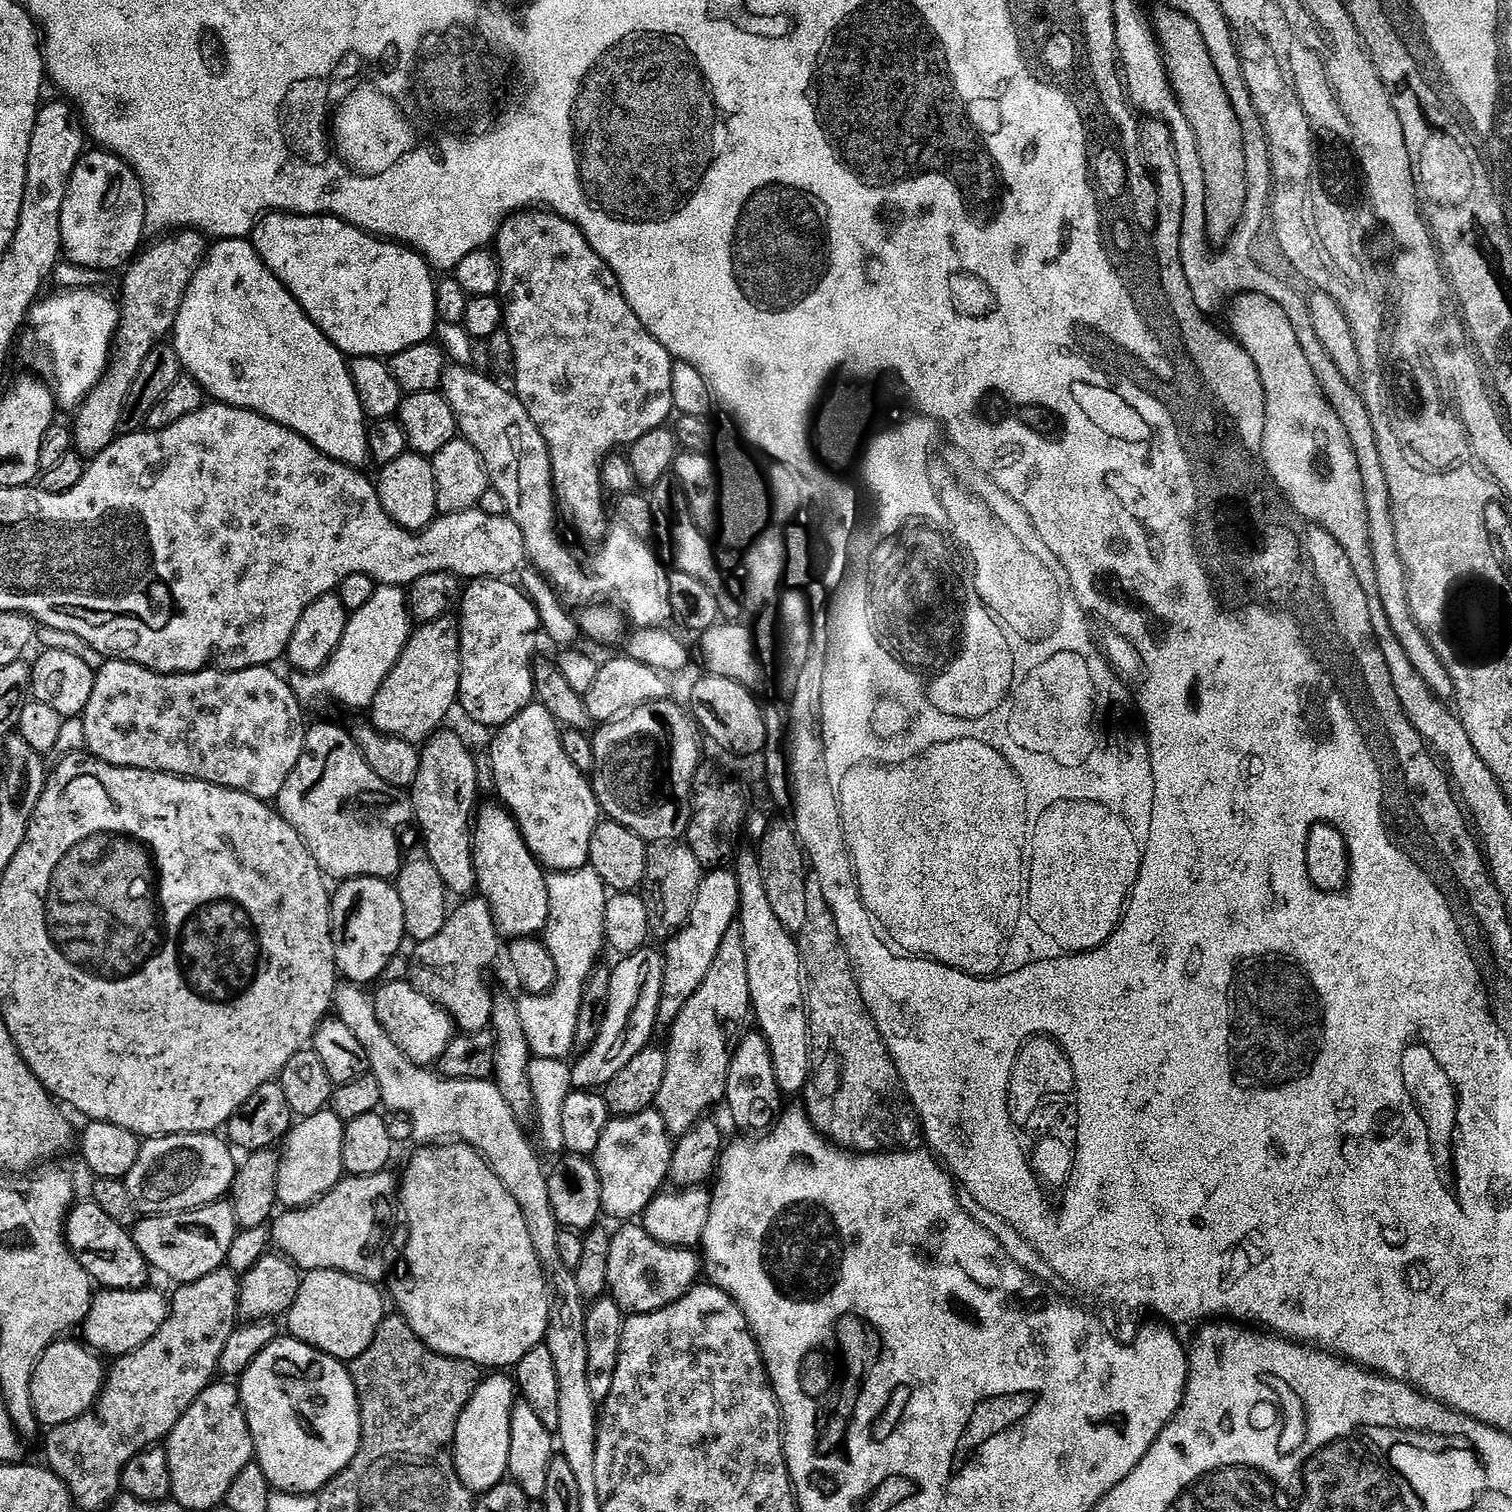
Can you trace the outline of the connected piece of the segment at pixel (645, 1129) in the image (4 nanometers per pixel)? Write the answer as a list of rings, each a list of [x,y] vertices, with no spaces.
[[[649,1106],[629,1116],[617,1116],[609,1119],[606,1130],[602,1130],[602,1138],[598,1138],[598,1146],[590,1159],[598,1170],[600,1183],[600,1207],[605,1213],[612,1215],[616,1222],[628,1222],[639,1217],[645,1205],[662,1186],[663,1180],[669,1179],[672,1171],[673,1137],[668,1137],[670,1125],[664,1121],[662,1114],[655,1107]]]

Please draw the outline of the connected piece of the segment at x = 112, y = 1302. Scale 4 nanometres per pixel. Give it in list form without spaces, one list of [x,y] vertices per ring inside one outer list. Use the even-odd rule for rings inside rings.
[[[152,1286],[130,1290],[106,1288],[97,1291],[92,1298],[90,1314],[86,1314],[82,1325],[85,1336],[83,1339],[89,1348],[108,1358],[137,1352],[146,1342],[150,1342],[150,1338],[154,1338],[154,1334],[158,1334],[158,1330],[166,1322],[169,1303],[169,1297],[155,1292]]]

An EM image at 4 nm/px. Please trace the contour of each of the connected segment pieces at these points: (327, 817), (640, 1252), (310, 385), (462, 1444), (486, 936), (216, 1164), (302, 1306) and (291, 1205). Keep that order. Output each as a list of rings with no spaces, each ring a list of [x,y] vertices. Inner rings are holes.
[[[322,722],[307,729],[304,733],[304,749],[298,758],[294,770],[290,770],[290,778],[286,778],[286,786],[276,796],[274,807],[282,819],[298,822],[298,831],[306,850],[314,858],[321,872],[329,877],[337,876],[337,881],[353,880],[356,876],[373,876],[379,880],[391,881],[400,872],[402,855],[400,856],[400,831],[407,824],[413,823],[412,801],[404,790],[389,790],[388,784],[370,770],[370,766],[354,766],[354,780],[342,780],[340,800],[328,812],[308,812],[304,816],[304,796],[308,796],[308,788],[304,788],[304,764],[308,764],[308,756],[312,752],[328,752],[328,732],[336,732],[341,725],[336,722]]]
[[[628,1222],[615,1233],[608,1242],[608,1287],[621,1313],[657,1312],[677,1298],[683,1296],[697,1283],[696,1271],[700,1264],[691,1247],[663,1244],[654,1239],[643,1226]]]
[[[251,239],[216,240],[209,247],[204,259],[200,261],[200,267],[197,268],[186,294],[182,298],[176,326],[172,329],[170,336],[174,341],[174,347],[180,359],[181,369],[187,375],[195,378],[213,401],[229,404],[235,408],[245,408],[258,413],[260,416],[265,416],[267,420],[278,422],[294,434],[306,438],[306,442],[313,444],[319,452],[326,454],[331,460],[336,460],[339,464],[346,464],[349,468],[360,470],[365,467],[364,463],[366,465],[369,463],[368,424],[362,406],[358,402],[358,394],[354,390],[352,375],[348,373],[349,361],[339,348],[335,348],[323,336],[320,328],[314,326],[314,322],[305,314],[302,306],[298,306],[298,302],[286,290],[283,282],[262,262],[262,258],[256,253],[256,248],[253,246]]]
[[[488,1374],[477,1384],[472,1396],[464,1401],[464,1409],[456,1423],[456,1437],[450,1445],[450,1455],[456,1465],[460,1481],[474,1494],[489,1492],[493,1484],[508,1476],[510,1462],[510,1442],[514,1435],[512,1429],[512,1407],[518,1404],[518,1389],[513,1377],[508,1374]]]
[[[468,898],[451,909],[448,920],[434,934],[434,938],[421,940],[415,945],[412,952],[412,961],[408,964],[407,979],[426,998],[430,998],[452,1019],[453,1025],[460,1032],[480,1032],[489,1027],[492,1020],[492,992],[488,989],[488,971],[496,960],[496,955],[502,952],[502,937],[496,933],[494,918],[487,900],[483,898]]]
[[[183,1132],[177,1136],[154,1136],[145,1139],[140,1145],[140,1153],[127,1176],[123,1177],[130,1202],[134,1202],[141,1217],[163,1216],[165,1212],[185,1212],[191,1208],[200,1208],[221,1199],[231,1189],[238,1160],[235,1160],[233,1149],[219,1135],[207,1132]]]
[[[323,1268],[303,1273],[298,1296],[286,1313],[291,1339],[301,1340],[322,1354],[341,1362],[357,1360],[370,1346],[378,1326],[384,1320],[386,1296],[370,1280],[359,1280],[338,1270]]]
[[[331,1110],[310,1114],[297,1119],[282,1141],[279,1149],[277,1201],[285,1209],[307,1208],[325,1196],[335,1184],[344,1179],[342,1162],[342,1138],[345,1121],[338,1118]]]

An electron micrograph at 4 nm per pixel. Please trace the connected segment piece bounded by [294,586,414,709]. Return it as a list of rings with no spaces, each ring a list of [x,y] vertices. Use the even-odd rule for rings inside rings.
[[[380,586],[376,593],[356,612],[348,617],[348,625],[342,634],[342,642],[334,654],[315,674],[299,677],[300,685],[295,685],[296,696],[302,702],[316,700],[319,696],[329,696],[348,708],[367,709],[378,694],[380,681],[392,669],[394,658],[404,653],[404,647],[413,639],[414,621],[408,610],[408,597],[400,586]]]

